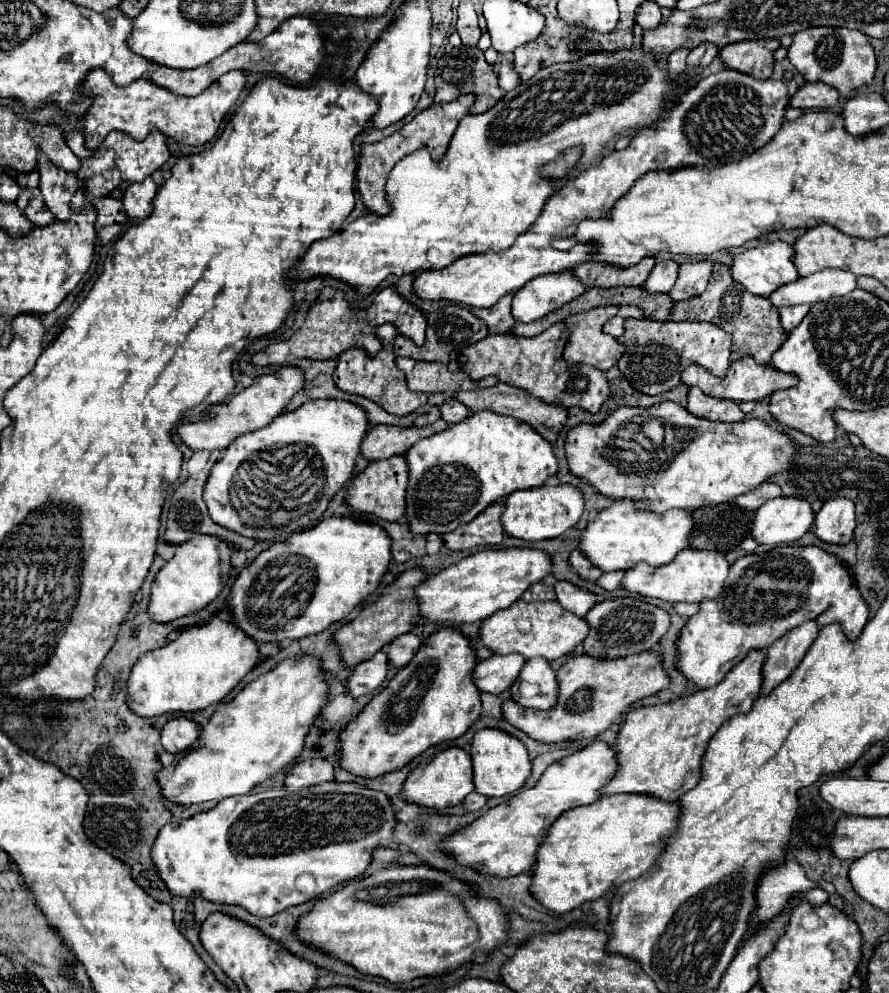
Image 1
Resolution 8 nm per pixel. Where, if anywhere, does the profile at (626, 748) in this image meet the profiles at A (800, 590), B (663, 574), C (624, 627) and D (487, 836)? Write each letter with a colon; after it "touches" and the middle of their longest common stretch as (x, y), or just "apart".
A: touches (731, 668)
B: apart
C: apart
D: touches (613, 774)

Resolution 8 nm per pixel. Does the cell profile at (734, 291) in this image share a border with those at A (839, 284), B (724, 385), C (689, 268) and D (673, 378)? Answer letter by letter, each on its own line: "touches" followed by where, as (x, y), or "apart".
A: touches (772, 303)
B: touches (754, 360)
C: touches (702, 291)
D: touches (711, 323)

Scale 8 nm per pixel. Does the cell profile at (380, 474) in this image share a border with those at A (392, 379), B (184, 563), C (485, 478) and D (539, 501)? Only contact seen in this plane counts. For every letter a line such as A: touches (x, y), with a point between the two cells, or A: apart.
A: apart
B: apart
C: touches (406, 486)
D: apart

